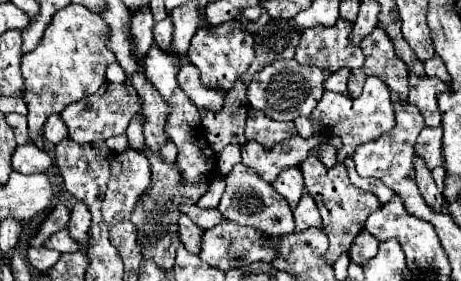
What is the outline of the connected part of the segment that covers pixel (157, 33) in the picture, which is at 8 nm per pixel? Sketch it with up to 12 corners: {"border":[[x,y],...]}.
{"border":[[172,20],[156,22],[154,40],[162,50],[170,50]]}

